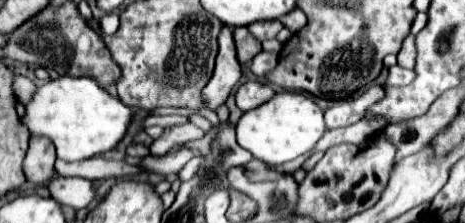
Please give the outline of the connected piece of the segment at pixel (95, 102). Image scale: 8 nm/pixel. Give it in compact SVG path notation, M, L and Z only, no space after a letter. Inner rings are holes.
M57 78L41 84L27 104L23 124L31 134L41 134L53 140L57 158L65 162L79 162L113 150L127 134L133 120L133 110L109 94L93 78Z

